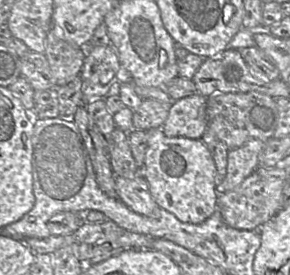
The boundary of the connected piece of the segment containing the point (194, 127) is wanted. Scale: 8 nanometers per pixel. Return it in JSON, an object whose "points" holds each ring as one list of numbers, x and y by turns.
{"points":[[197,94,174,101,162,126,167,137,201,139,208,127,207,97]]}

